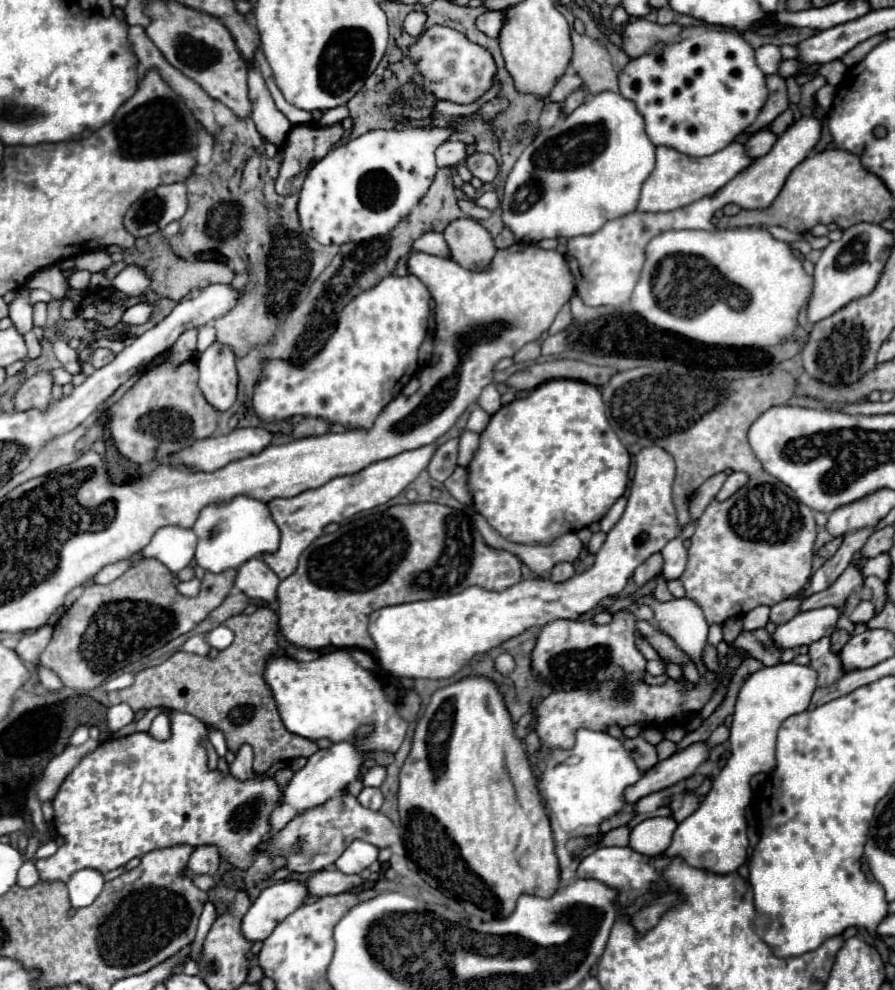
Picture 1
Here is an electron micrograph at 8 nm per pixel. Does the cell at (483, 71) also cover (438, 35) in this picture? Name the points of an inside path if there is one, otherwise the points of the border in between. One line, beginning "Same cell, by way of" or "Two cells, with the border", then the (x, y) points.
Same cell, by way of (470, 67), (464, 58), (453, 39)

